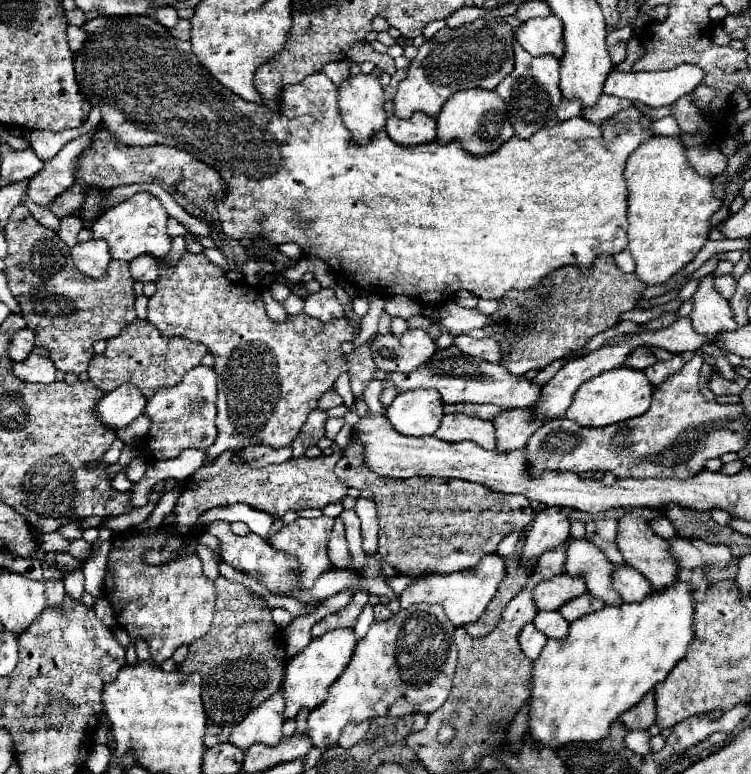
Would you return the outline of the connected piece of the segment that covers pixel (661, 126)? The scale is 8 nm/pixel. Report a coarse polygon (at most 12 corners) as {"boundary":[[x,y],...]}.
{"boundary":[[672,116],[654,120],[650,128],[660,136],[680,136]]}

